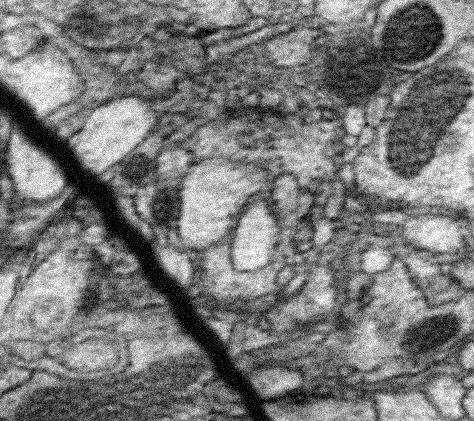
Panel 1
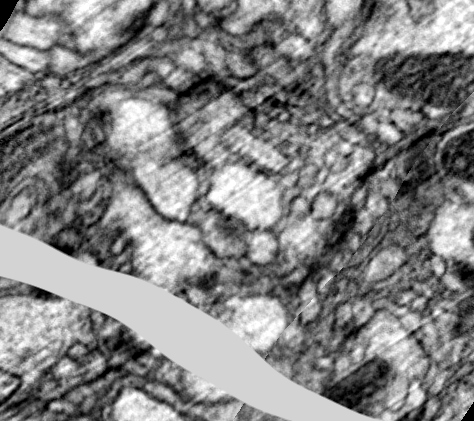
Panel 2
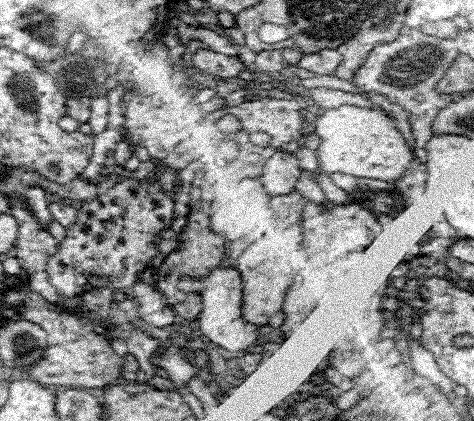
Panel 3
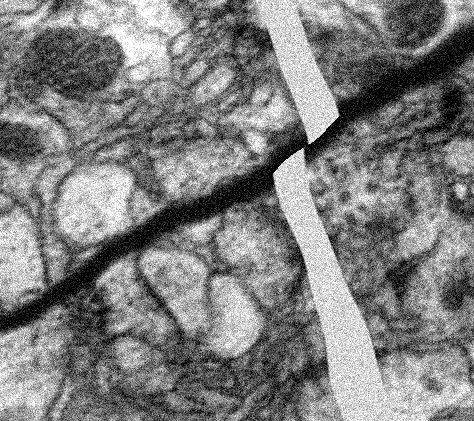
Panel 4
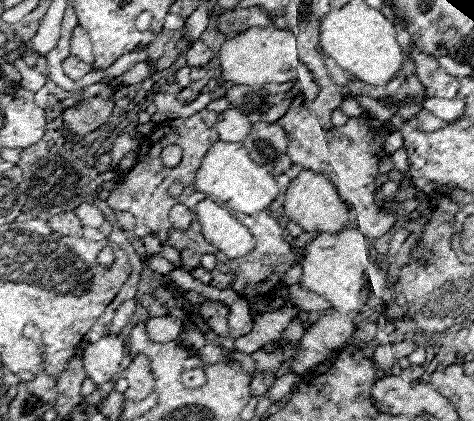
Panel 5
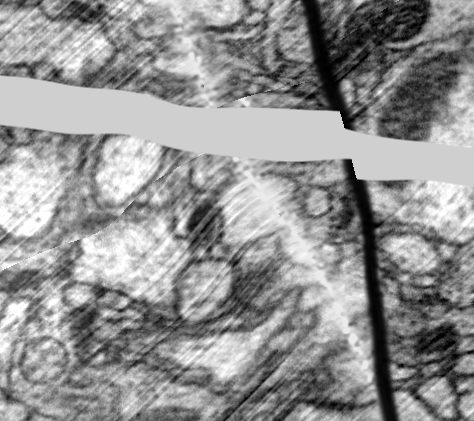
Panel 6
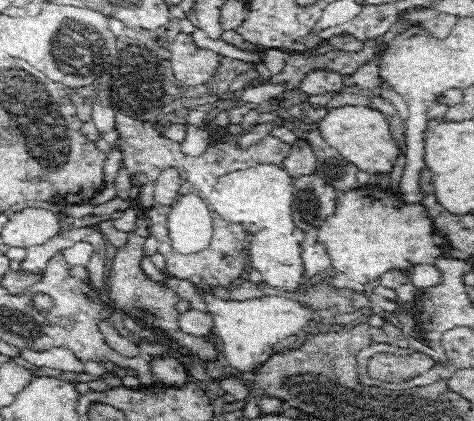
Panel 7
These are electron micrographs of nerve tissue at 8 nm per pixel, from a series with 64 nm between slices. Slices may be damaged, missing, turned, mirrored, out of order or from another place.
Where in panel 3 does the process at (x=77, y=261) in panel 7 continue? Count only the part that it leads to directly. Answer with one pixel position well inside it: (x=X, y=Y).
(x=65, y=216)

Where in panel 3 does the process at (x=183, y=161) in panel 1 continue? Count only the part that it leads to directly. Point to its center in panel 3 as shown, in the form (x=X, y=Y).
(x=279, y=172)

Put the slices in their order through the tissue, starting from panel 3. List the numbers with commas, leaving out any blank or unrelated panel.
3, 4, 2, 5, 1, 7, 6

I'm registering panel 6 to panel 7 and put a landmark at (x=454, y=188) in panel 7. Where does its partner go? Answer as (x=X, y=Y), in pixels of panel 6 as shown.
(x=33, y=217)

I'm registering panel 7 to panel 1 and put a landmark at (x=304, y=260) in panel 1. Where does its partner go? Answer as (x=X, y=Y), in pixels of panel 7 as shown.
(x=141, y=245)

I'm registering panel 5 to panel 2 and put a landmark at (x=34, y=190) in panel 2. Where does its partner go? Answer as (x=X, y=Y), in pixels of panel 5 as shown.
(x=466, y=249)

